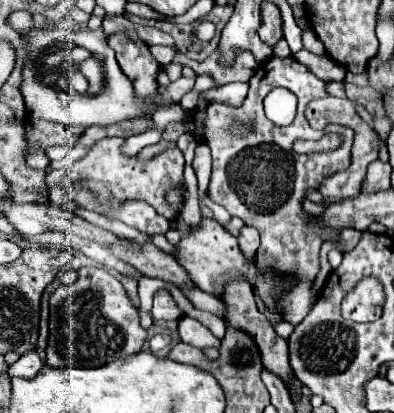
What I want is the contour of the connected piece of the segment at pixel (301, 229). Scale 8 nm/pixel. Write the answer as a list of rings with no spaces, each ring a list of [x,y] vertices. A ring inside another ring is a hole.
[[[270,57],[260,63],[256,73],[250,79],[250,91],[242,107],[228,107],[224,103],[210,103],[207,106],[205,123],[205,143],[210,147],[212,156],[212,177],[208,187],[208,197],[222,205],[230,217],[240,217],[246,227],[254,227],[260,233],[262,247],[258,249],[258,265],[276,269],[280,275],[296,275],[298,283],[294,289],[280,297],[282,317],[294,325],[304,319],[314,305],[310,287],[320,269],[318,253],[324,241],[338,241],[338,231],[318,231],[324,229],[320,219],[302,209],[302,201],[310,189],[318,189],[324,179],[332,173],[350,167],[350,147],[354,143],[354,131],[342,125],[330,125],[324,131],[316,131],[308,125],[304,109],[316,101],[328,97],[328,81],[318,79],[306,65],[286,57]],[[286,87],[298,97],[298,113],[292,125],[278,127],[274,125],[262,109],[262,99],[274,89]],[[234,120],[242,120],[251,128],[248,135],[232,135],[229,128]],[[326,133],[340,133],[344,143],[336,151],[298,155],[292,151],[292,145],[298,139],[320,139]]]

